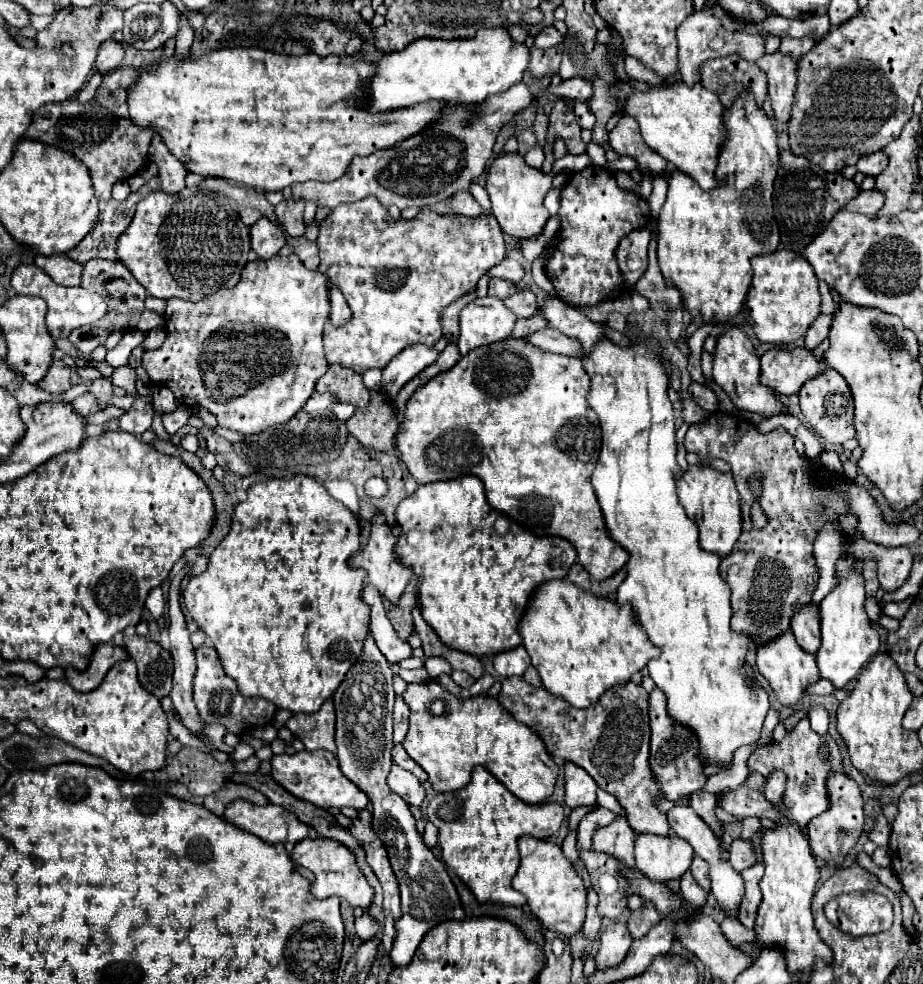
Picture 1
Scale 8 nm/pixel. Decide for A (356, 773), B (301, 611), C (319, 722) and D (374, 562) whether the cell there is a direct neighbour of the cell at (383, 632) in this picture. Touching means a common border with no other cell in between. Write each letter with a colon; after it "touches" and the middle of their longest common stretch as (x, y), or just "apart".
A: touches (379, 649)
B: touches (368, 606)
C: apart
D: touches (375, 589)

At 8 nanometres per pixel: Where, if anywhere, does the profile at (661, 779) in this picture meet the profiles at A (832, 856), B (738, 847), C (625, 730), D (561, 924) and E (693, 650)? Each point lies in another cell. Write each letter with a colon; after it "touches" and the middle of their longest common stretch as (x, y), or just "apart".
A: apart
B: apart
C: touches (648, 749)
D: apart
E: touches (680, 725)

